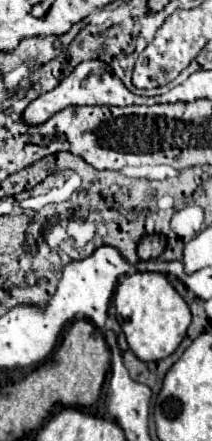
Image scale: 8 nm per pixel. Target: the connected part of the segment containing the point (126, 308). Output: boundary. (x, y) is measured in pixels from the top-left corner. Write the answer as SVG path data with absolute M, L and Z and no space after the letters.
M134 273L120 279L114 295L118 323L132 353L140 361L160 361L172 355L190 325L190 309L162 273Z

